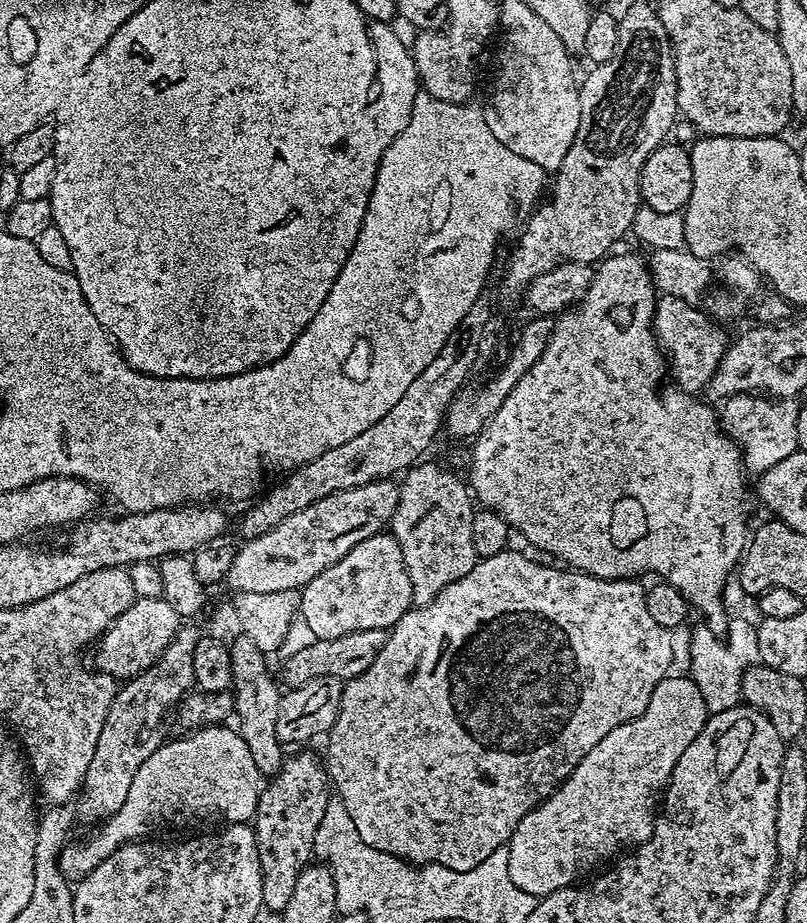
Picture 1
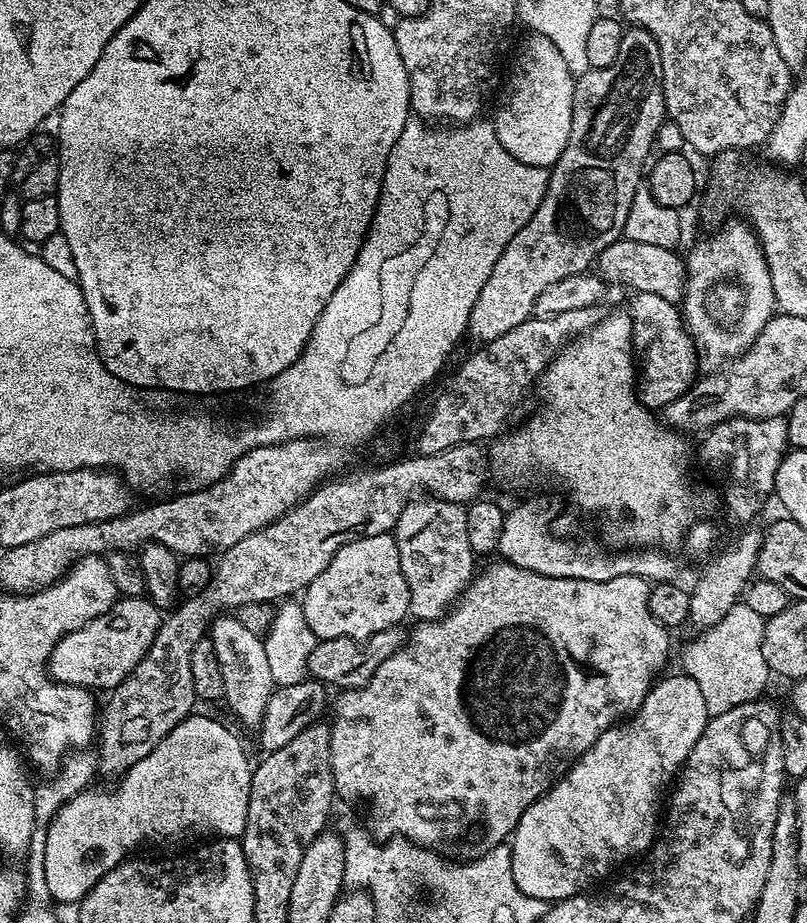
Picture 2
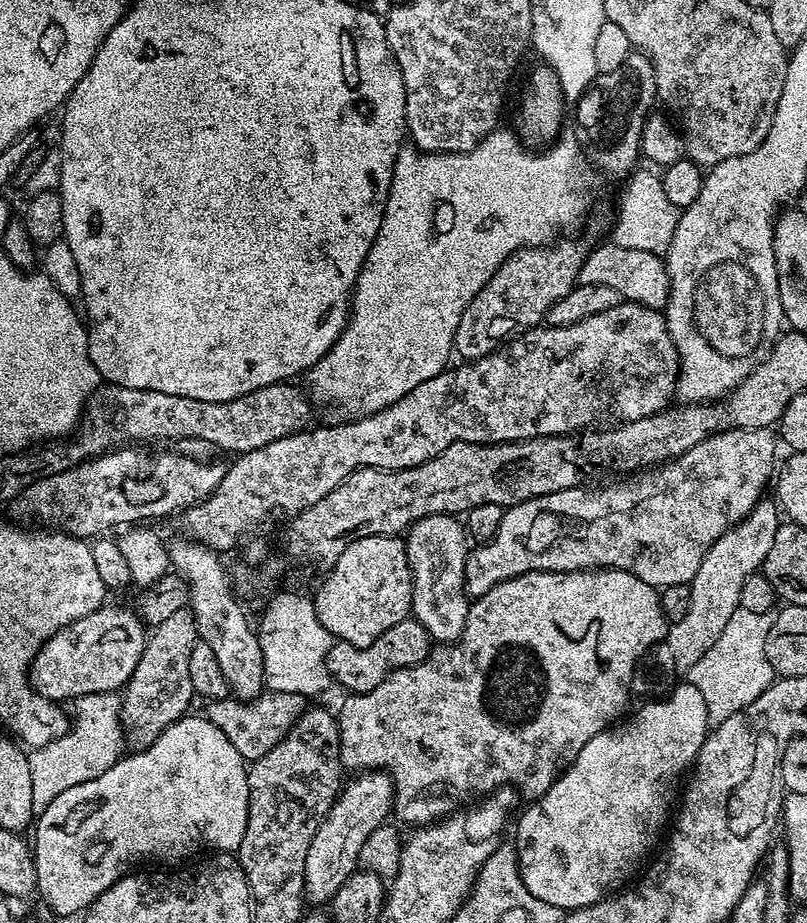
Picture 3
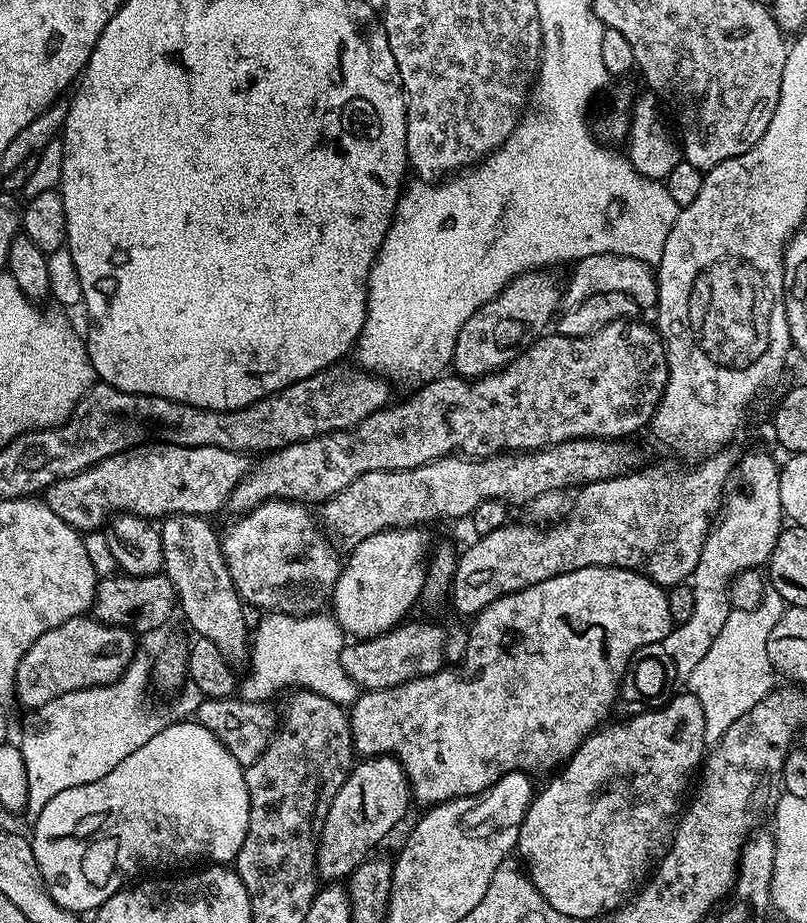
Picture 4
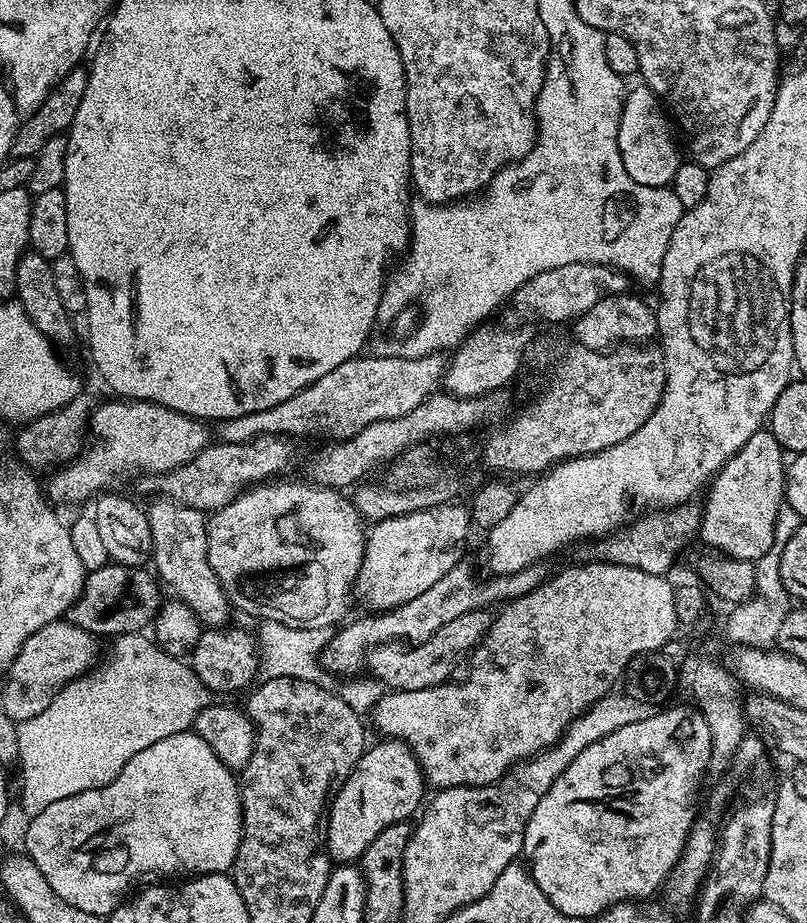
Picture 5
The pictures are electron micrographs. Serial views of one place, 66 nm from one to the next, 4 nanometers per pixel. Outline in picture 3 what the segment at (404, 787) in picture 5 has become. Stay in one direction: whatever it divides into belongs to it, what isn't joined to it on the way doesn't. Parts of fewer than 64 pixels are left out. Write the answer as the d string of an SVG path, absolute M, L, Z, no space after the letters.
M364 770L353 776L356 777L349 784L347 781L341 787L339 796L326 814L322 826L318 826L318 834L314 834L314 842L310 842L310 850L306 854L304 899L312 906L327 905L334 894L338 894L342 882L357 871L366 838L385 827L387 820L384 819L390 816L394 808L392 780L387 772Z

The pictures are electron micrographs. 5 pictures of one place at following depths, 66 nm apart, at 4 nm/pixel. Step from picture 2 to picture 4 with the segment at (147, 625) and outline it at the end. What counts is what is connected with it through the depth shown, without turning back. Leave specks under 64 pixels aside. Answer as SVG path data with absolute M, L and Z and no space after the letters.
M88 614L70 618L62 622L62 626L54 626L54 630L46 630L18 664L15 699L39 710L62 694L112 684L137 655L135 638L127 627L103 624Z

